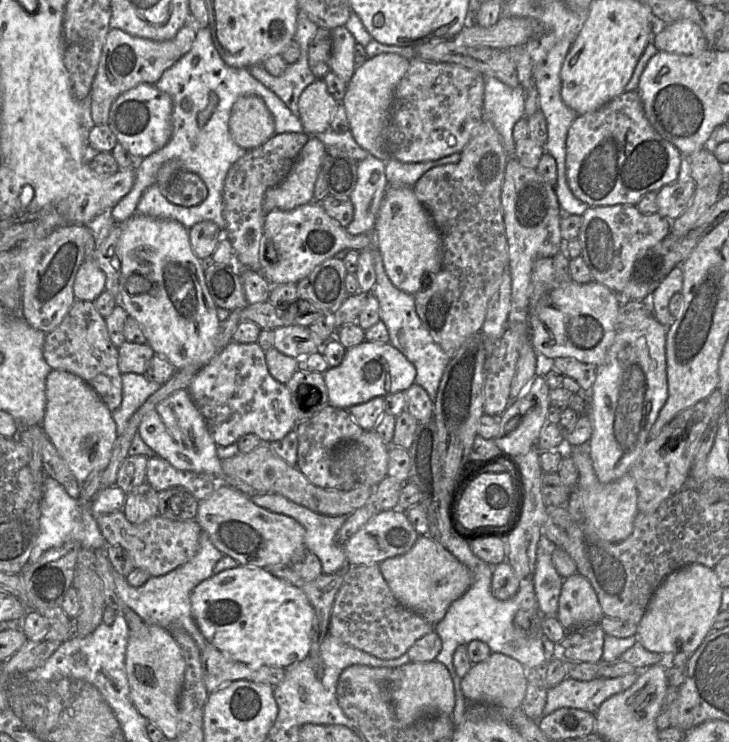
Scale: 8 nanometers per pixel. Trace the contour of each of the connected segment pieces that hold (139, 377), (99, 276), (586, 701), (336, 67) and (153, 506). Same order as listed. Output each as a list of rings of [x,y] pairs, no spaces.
[[[121,374],[122,402],[111,412],[116,424],[117,436],[124,432],[127,422],[145,401],[161,388],[161,384],[151,382],[142,374]]]
[[[95,253],[91,259],[84,260],[78,269],[73,285],[73,294],[77,300],[93,302],[105,291],[105,277],[99,269]]]
[[[638,672],[591,681],[566,677],[558,685],[548,688],[543,715],[565,707],[595,713],[605,700],[630,688],[637,678]]]
[[[345,26],[331,30],[331,36],[330,70],[348,84],[356,68],[354,63],[356,40]]]
[[[143,482],[126,495],[122,512],[132,524],[141,524],[159,515],[158,492]]]

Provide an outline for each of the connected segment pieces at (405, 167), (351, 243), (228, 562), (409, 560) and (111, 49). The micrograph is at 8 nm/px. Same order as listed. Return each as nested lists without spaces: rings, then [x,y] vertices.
[[[460,153],[451,154],[439,160],[416,163],[401,162],[394,158],[389,158],[385,165],[386,179],[392,185],[413,187],[428,170],[436,166],[457,163],[459,160]]]
[[[315,201],[288,211],[273,209],[265,216],[263,235],[271,238],[278,255],[278,261],[274,265],[261,267],[260,270],[272,285],[299,282],[317,265],[343,249],[362,251],[375,245],[374,230],[373,233],[351,235]]]
[[[201,531],[199,537],[199,550],[187,563],[162,576],[150,577],[140,587],[133,587],[127,582],[127,578],[113,569],[111,572],[114,579],[118,597],[132,609],[146,625],[158,625],[171,630],[172,627],[181,627],[195,640],[200,650],[203,650],[208,641],[199,630],[191,612],[190,595],[193,589],[202,581],[218,574],[223,570],[239,566],[233,558],[224,555],[211,542],[208,534]]]
[[[420,535],[405,554],[380,562],[379,569],[396,600],[432,625],[444,618],[450,605],[463,596],[473,582],[470,570],[428,535]]]
[[[185,24],[176,36],[166,41],[154,41],[132,36],[120,29],[110,29],[104,40],[98,69],[89,96],[94,124],[107,124],[113,102],[124,92],[139,84],[155,85],[164,71],[190,51],[197,31]]]

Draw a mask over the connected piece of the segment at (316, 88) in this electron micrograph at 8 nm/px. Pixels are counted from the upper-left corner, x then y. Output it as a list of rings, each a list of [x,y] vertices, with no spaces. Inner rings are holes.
[[[323,79],[308,85],[298,100],[298,118],[304,133],[314,136],[328,130],[338,103],[328,92]]]

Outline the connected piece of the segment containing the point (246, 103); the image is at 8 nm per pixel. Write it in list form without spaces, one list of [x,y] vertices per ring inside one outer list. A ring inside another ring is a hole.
[[[244,95],[232,106],[229,131],[238,146],[249,150],[261,146],[275,134],[275,122],[261,97]]]

